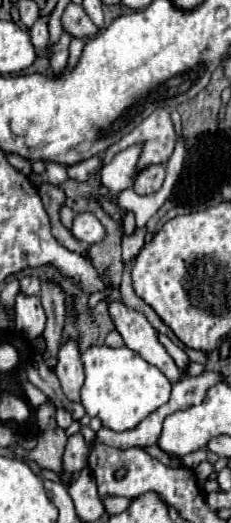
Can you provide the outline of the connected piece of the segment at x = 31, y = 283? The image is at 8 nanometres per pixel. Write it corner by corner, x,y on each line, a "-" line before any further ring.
25,275
21,279
21,291
25,295
39,295
39,291
41,291
41,279
35,277
35,275

